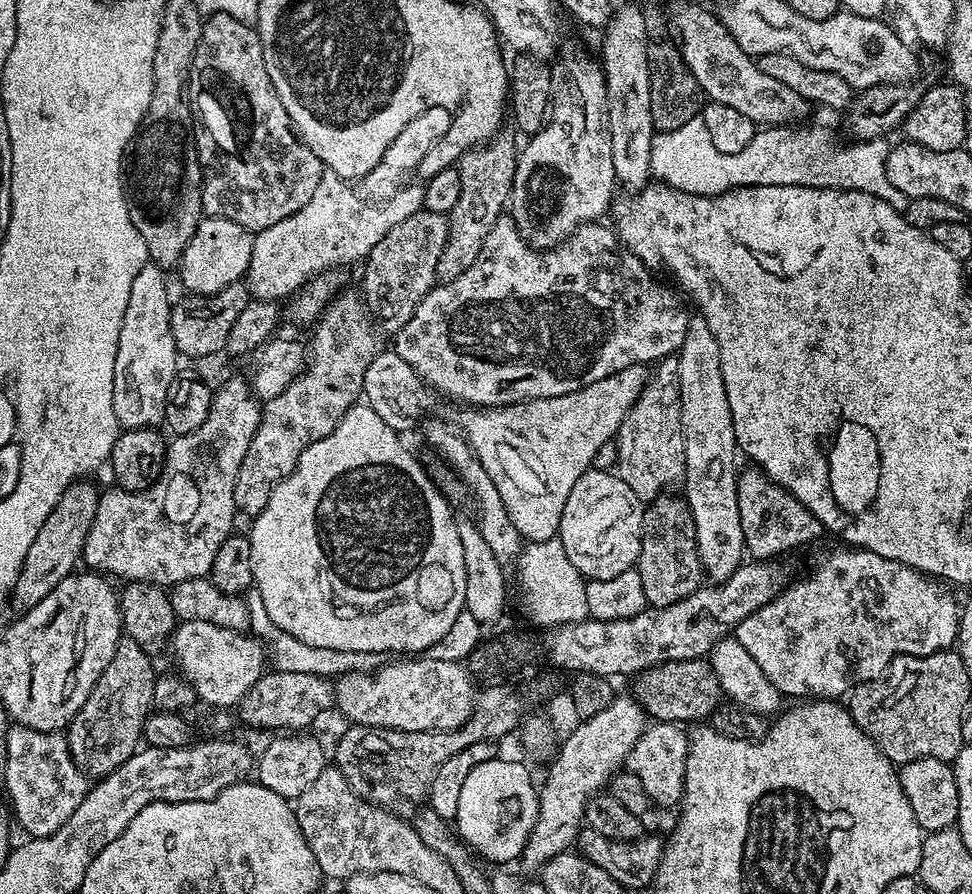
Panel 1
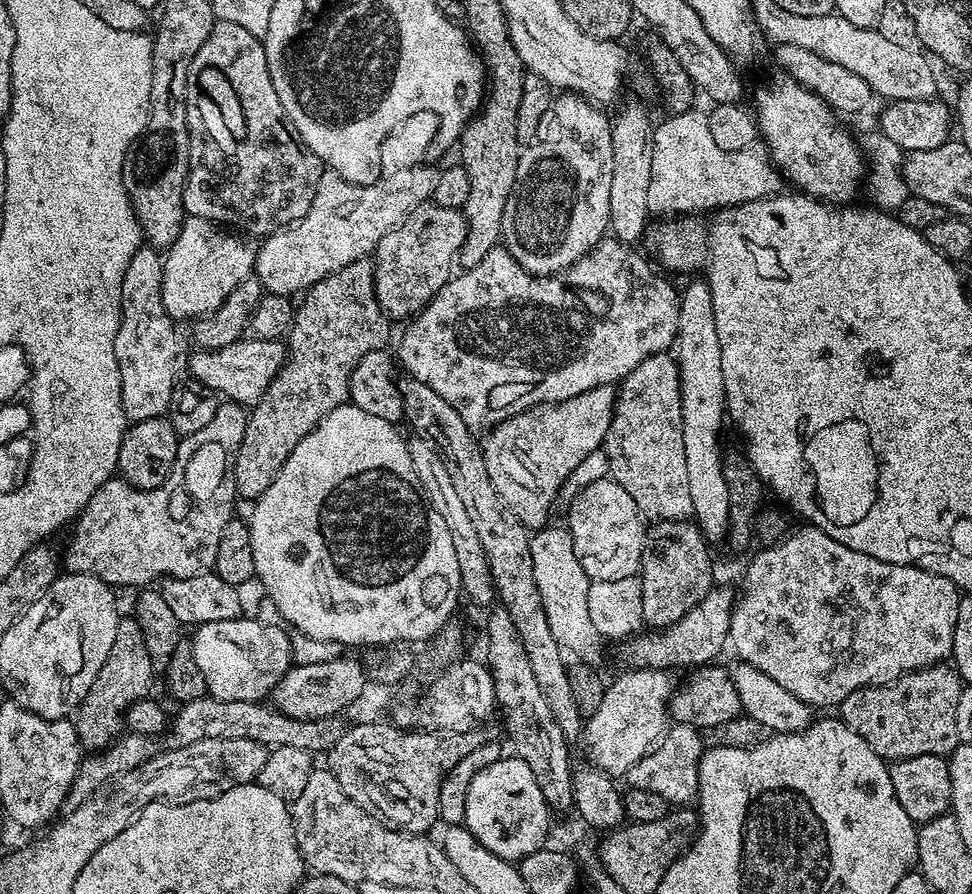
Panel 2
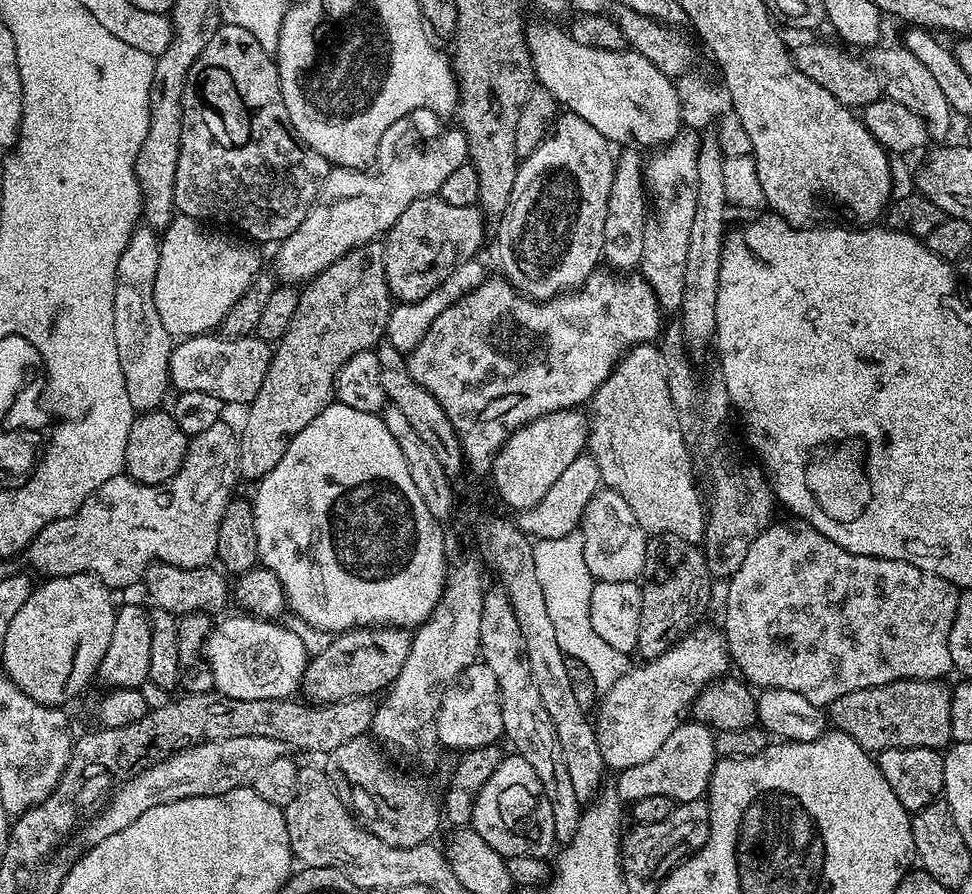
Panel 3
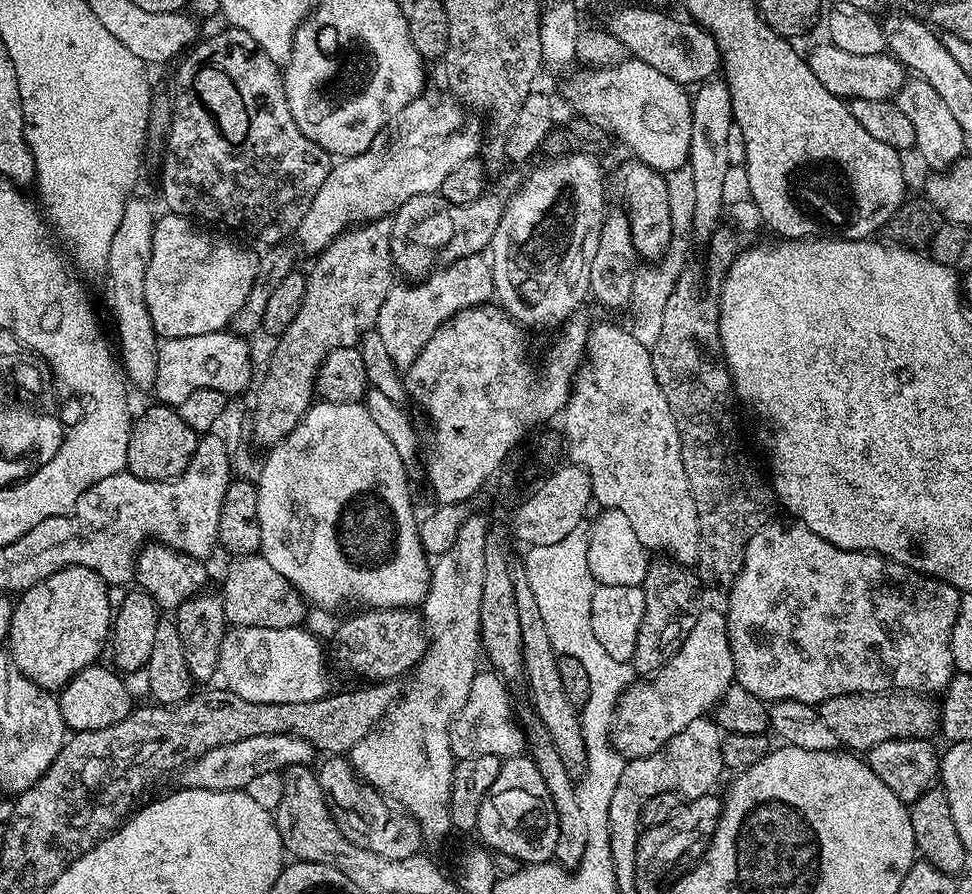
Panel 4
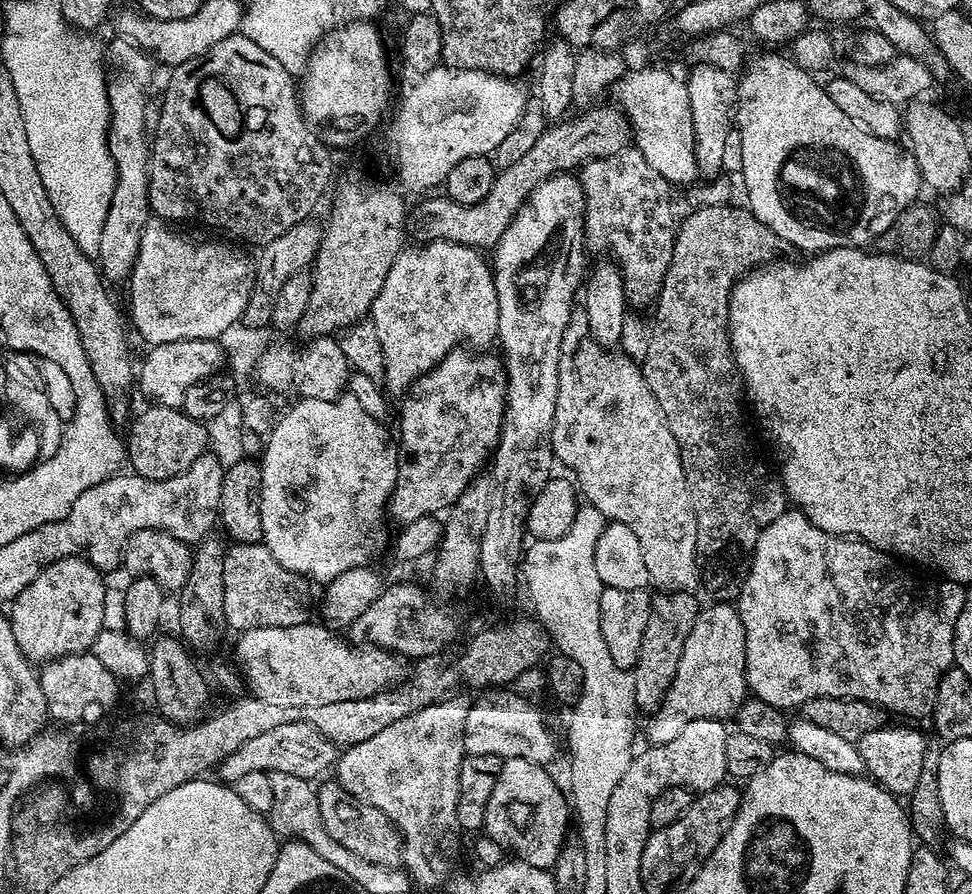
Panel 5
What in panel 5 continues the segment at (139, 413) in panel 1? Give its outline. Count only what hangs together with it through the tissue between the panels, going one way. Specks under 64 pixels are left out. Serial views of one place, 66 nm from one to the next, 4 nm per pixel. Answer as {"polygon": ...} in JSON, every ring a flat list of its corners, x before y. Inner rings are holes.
{"polygon":[[116,38,112,48,110,44,110,60,112,60,120,73,111,77,108,85,108,105,112,111,109,120,109,148,114,158,116,167,116,185,114,186,114,198,110,198,110,210,106,214,106,226,102,228,102,242,98,253,98,267,105,281,112,280,127,281,128,275,132,273,134,262,140,253,140,243,142,242,142,232,146,230,150,219,150,209,148,206,148,169,150,167,150,124,144,121,144,111,148,108,148,83,152,80,153,61,149,53,142,48,137,48,135,44,123,39]]}

